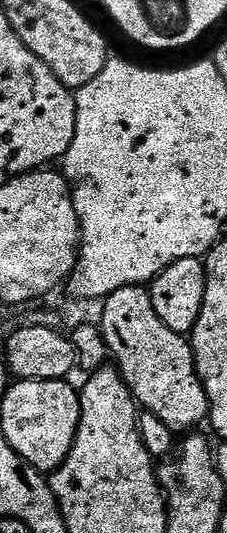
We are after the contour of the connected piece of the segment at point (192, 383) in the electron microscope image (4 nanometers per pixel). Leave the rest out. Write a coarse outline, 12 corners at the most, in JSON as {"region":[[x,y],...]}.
{"region":[[145,286],[101,307],[107,352],[139,408],[175,432],[209,416],[194,348]]}

